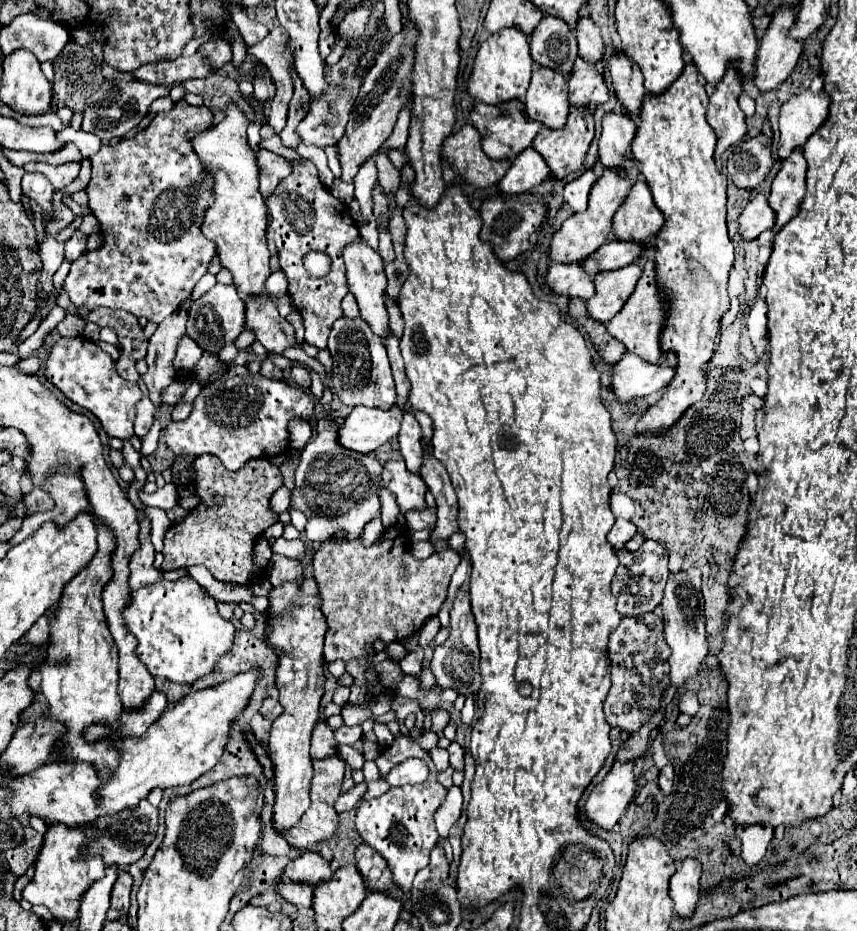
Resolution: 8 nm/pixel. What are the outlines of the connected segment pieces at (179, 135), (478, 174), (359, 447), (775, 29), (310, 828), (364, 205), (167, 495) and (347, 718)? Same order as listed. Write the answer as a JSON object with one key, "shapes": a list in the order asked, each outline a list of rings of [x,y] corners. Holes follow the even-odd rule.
{"shapes":[[[[186,101],[174,103],[166,113],[158,113],[152,123],[130,139],[118,145],[102,145],[96,155],[92,155],[92,179],[86,187],[88,207],[100,223],[100,233],[104,245],[98,251],[88,251],[80,255],[64,281],[64,291],[74,305],[84,305],[89,310],[108,307],[124,310],[136,317],[146,317],[152,323],[164,321],[172,315],[184,299],[190,297],[196,283],[206,275],[208,263],[216,255],[216,245],[208,241],[202,231],[204,211],[212,205],[212,183],[204,179],[204,167],[188,143],[188,133],[206,131],[212,123],[212,109],[192,107]],[[166,191],[186,191],[188,195],[164,195]]],[[[464,125],[458,133],[452,133],[444,145],[442,145],[442,157],[458,171],[458,175],[466,181],[466,183],[472,183],[474,187],[490,187],[490,185],[496,185],[504,173],[508,171],[510,167],[510,161],[494,161],[494,159],[488,159],[486,153],[482,151],[482,143],[480,143],[480,133],[476,131],[474,125]]],[[[358,405],[338,429],[338,443],[350,451],[372,453],[398,435],[400,421],[402,411],[396,405],[388,411]]],[[[780,7],[760,39],[760,47],[756,51],[756,75],[752,83],[760,91],[776,89],[798,63],[802,53],[802,43],[788,39],[788,31],[794,25],[796,7]]],[[[332,755],[326,759],[316,759],[312,763],[314,763],[314,777],[312,777],[312,787],[310,787],[310,807],[306,809],[304,817],[296,823],[296,827],[290,827],[288,831],[280,833],[296,849],[308,849],[312,843],[330,839],[338,827],[338,813],[334,809],[334,803],[340,797],[340,785],[344,779],[346,763],[338,755]]],[[[370,157],[354,177],[354,187],[356,187],[354,197],[360,203],[360,209],[364,215],[372,215],[372,187],[376,181],[378,181],[376,165],[374,165],[374,157]]],[[[166,483],[162,489],[156,489],[154,493],[144,493],[142,489],[138,491],[138,497],[142,503],[150,507],[160,507],[160,509],[172,509],[176,505],[176,493],[178,487],[174,483]]],[[[346,703],[342,707],[342,717],[344,717],[344,723],[346,725],[362,725],[364,721],[372,719],[374,715],[372,715],[372,711],[370,711],[370,707],[366,703],[362,703],[362,705]]]]}

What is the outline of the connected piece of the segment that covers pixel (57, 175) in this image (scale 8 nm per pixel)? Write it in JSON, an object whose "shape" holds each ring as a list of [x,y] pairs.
{"shape":[[[28,163],[24,167],[26,171],[40,171],[44,173],[52,187],[56,191],[64,189],[66,185],[70,185],[76,177],[78,177],[78,171],[80,171],[80,163],[66,163],[66,165],[48,165],[48,163]]]}

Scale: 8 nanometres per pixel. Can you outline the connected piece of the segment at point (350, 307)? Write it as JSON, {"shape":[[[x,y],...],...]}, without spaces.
{"shape":[[[350,293],[342,301],[342,311],[344,311],[344,317],[348,317],[348,319],[356,319],[358,317],[358,307],[356,307],[354,297]]]}

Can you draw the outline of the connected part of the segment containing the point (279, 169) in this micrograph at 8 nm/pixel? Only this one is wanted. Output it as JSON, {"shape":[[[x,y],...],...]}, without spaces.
{"shape":[[[260,149],[258,151],[258,165],[262,167],[262,175],[259,177],[260,192],[263,195],[265,202],[268,197],[276,189],[276,185],[292,171],[290,169],[290,161],[272,153],[272,151],[266,151],[266,149]]]}

